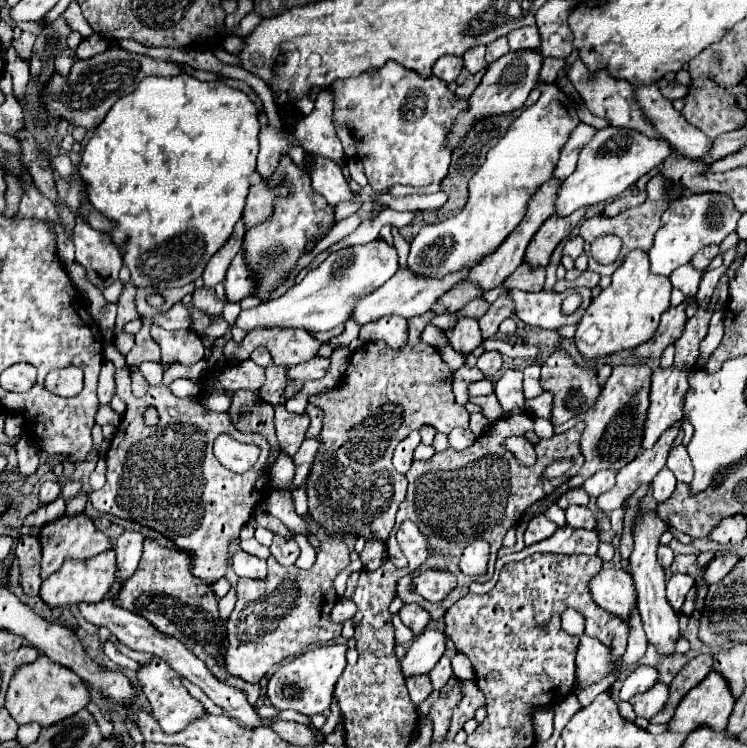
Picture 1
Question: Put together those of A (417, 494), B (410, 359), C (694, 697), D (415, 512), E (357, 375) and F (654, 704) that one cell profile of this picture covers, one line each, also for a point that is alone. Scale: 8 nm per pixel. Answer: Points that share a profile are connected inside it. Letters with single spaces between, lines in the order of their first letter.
A D
B E
C
F

